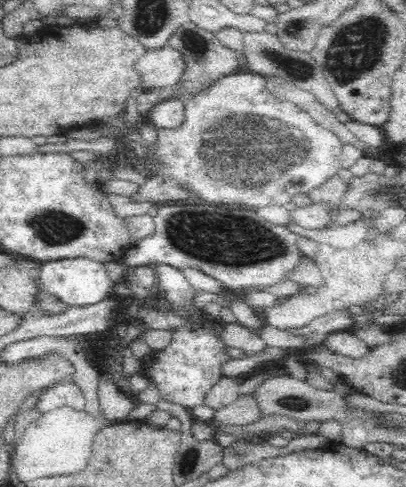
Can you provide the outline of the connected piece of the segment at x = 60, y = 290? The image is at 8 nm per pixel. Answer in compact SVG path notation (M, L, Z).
M75 256L47 260L42 264L41 282L47 293L57 298L68 307L88 306L107 298L112 281L103 267L104 263L97 262L88 256Z

